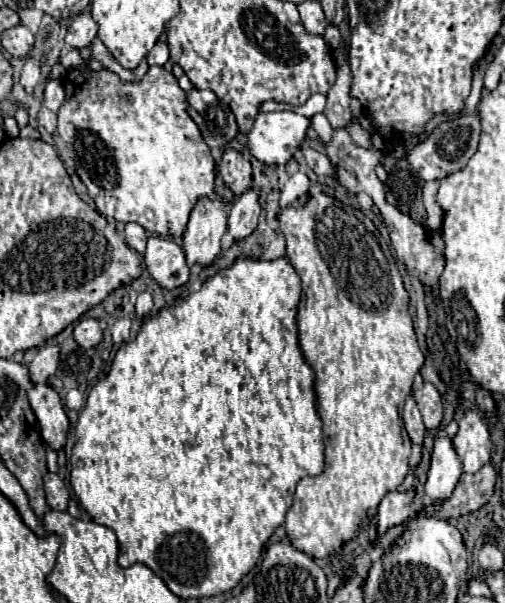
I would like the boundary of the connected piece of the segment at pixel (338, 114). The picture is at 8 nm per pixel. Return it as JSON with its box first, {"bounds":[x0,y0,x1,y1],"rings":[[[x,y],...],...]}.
{"bounds":[324,48,352,130],"rings":[[[342,48],[336,50],[336,62],[338,62],[338,78],[328,92],[328,102],[326,102],[326,110],[324,110],[324,116],[330,120],[334,130],[346,128],[346,124],[352,120],[352,114],[348,108],[352,76],[350,76],[350,68],[346,64]]]}

